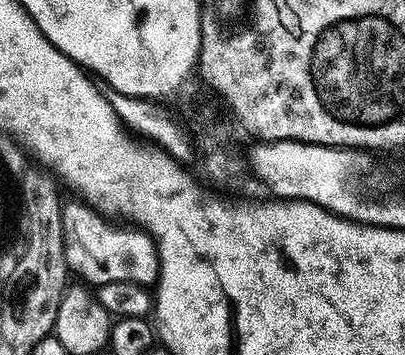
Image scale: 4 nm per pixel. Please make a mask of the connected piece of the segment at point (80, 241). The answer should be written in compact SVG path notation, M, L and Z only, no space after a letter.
M82 202L63 204L64 254L68 273L80 276L80 281L91 286L109 282L135 282L151 286L159 278L159 253L155 251L155 241L142 230L131 226L116 226L108 217L96 212L89 204Z

